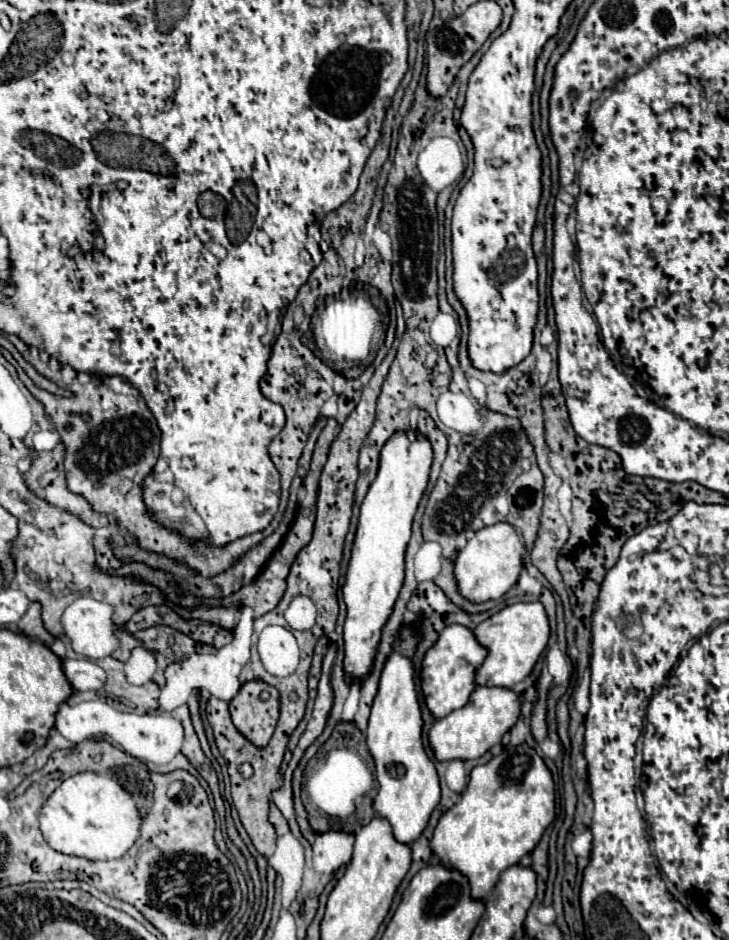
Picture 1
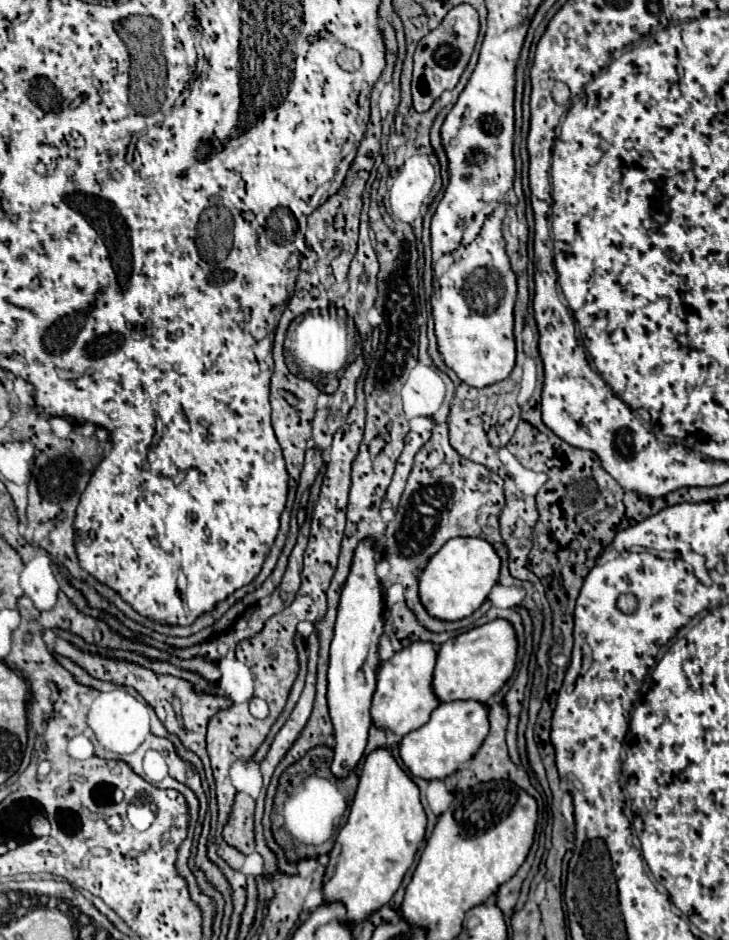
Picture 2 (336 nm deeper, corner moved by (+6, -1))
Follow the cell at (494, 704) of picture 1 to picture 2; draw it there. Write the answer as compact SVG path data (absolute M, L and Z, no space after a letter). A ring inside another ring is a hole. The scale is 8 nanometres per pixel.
M456 700L440 704L422 728L402 738L400 758L412 772L412 776L424 780L444 780L446 776L454 774L460 764L468 762L478 752L486 736L488 736L488 712L484 704L474 700Z

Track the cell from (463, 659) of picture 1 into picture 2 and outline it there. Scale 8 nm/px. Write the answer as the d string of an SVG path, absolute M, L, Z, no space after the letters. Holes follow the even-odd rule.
M414 642L396 652L390 660L376 668L376 694L372 700L372 722L376 728L390 730L396 736L406 736L424 726L432 710L440 704L432 692L432 672L436 664L436 648L428 642Z

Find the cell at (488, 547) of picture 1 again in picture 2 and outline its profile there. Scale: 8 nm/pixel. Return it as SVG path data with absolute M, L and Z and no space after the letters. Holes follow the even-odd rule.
M452 538L426 564L418 580L418 596L426 612L438 620L462 620L488 598L500 574L500 558L482 538Z

